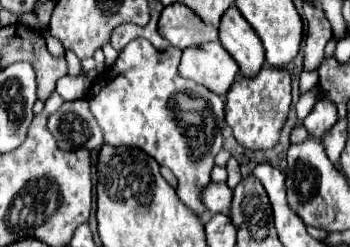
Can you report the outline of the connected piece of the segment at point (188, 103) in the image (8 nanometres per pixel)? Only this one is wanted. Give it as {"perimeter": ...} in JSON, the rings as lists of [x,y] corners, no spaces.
{"perimeter":[[[134,39],[120,51],[118,61],[98,75],[96,83],[90,89],[92,101],[88,103],[92,115],[96,117],[104,133],[104,143],[110,143],[114,147],[126,145],[142,149],[144,153],[154,157],[160,165],[166,165],[178,179],[176,187],[178,199],[200,217],[206,211],[206,205],[202,203],[200,197],[202,191],[212,181],[210,173],[214,167],[214,157],[222,147],[224,101],[220,95],[208,91],[206,87],[194,83],[192,79],[180,77],[178,61],[180,61],[180,49],[168,47],[166,51],[158,51],[146,39]]]}

